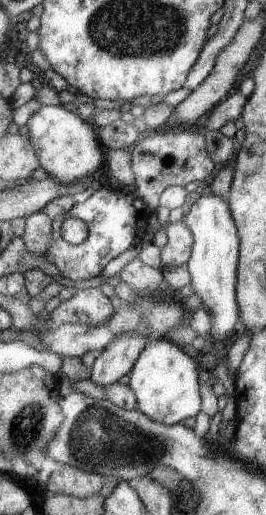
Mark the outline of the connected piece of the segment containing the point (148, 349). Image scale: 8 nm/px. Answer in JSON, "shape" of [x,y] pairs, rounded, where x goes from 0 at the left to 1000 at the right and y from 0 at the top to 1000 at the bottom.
{"shape":[[[590,654],[553,662],[489,718],[485,750],[508,763],[515,796],[579,817],[643,827],[752,798],[744,713],[658,666],[639,666],[639,658]]]}

